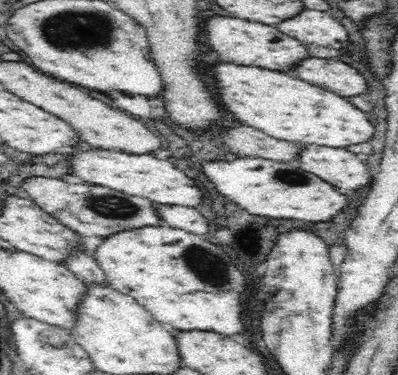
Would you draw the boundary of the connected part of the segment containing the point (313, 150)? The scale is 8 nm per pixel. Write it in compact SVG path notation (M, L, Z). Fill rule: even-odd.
M304 146L299 165L308 172L345 191L359 191L372 185L372 175L364 157L345 148Z

